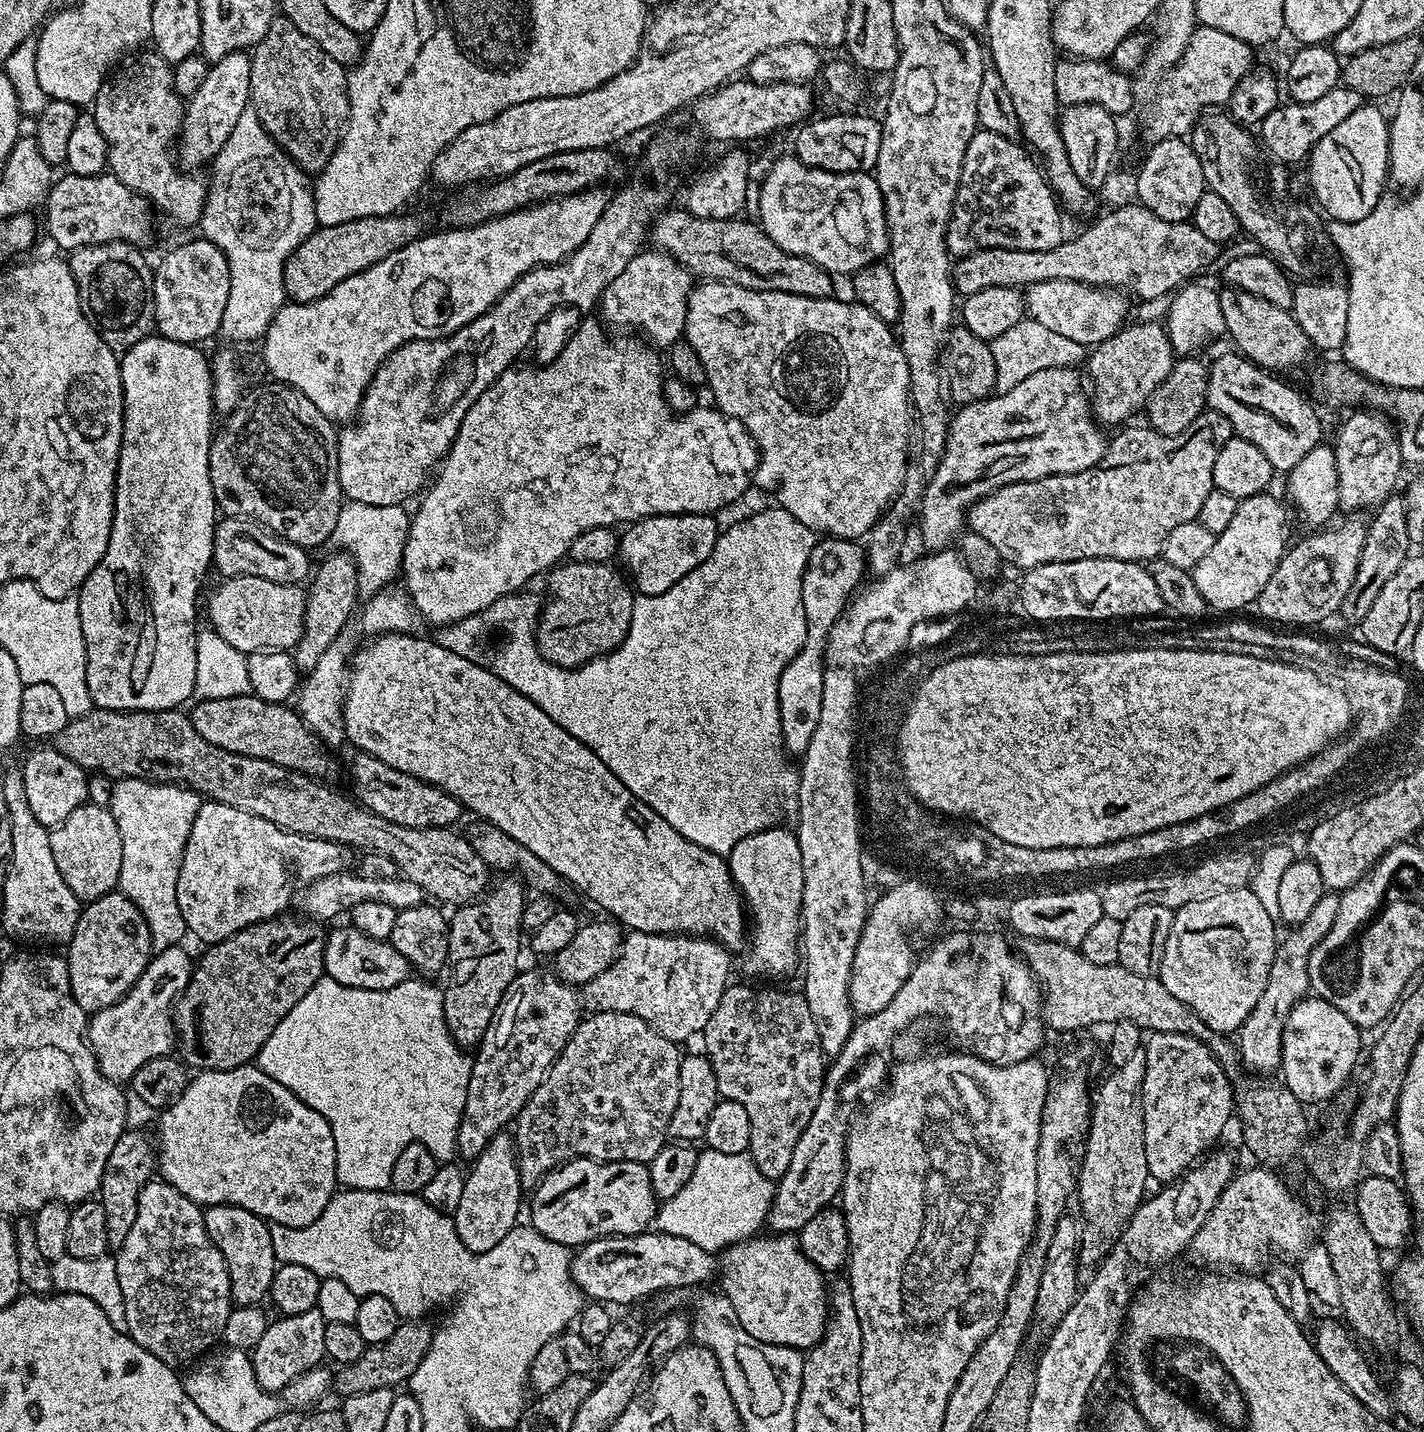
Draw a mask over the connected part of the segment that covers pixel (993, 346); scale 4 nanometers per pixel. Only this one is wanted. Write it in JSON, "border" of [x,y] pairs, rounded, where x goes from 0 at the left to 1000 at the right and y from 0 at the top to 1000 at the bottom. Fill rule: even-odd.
{"border":[[[723,221],[716,223],[714,227],[709,228],[701,236],[695,238],[695,243],[698,249],[699,272],[702,274],[711,272],[718,265],[722,264],[724,261],[728,261],[729,258],[755,256],[763,249],[761,240],[752,238],[751,236],[735,230],[732,226],[726,225]]]}

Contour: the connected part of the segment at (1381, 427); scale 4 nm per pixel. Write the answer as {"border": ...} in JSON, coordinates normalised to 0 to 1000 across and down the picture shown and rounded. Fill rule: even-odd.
{"border":[[[952,286],[950,291],[947,291],[944,293],[944,297],[941,299],[941,302],[938,304],[937,312],[938,314],[938,322],[940,323],[940,338],[941,342],[941,355],[947,357],[947,359],[955,359],[957,355],[966,356],[969,352],[981,343],[980,337],[983,335],[983,327],[985,322],[983,320],[983,306],[978,294],[975,291],[966,286]]]}

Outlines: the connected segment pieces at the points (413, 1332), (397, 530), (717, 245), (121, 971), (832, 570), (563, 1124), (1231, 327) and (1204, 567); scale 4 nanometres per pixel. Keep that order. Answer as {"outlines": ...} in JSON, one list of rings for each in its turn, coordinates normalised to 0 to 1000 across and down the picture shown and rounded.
{"outlines":[[[[292,920],[282,923],[275,935],[256,941],[254,948],[241,953],[234,962],[234,970],[239,973],[238,976],[254,974],[265,970],[277,970],[279,966],[286,966],[294,955],[294,952],[301,945],[303,936],[304,925],[298,924],[301,923],[296,923]]],[[[244,349],[239,351],[237,365],[235,365],[234,381],[244,385],[250,393],[253,416],[261,418],[273,410],[275,404],[282,402],[284,396],[284,385],[287,378],[288,358],[284,352],[277,353],[260,353],[257,351]]],[[[470,145],[458,154],[456,168],[463,175],[468,176],[480,187],[499,196],[512,196],[529,203],[554,204],[561,207],[571,207],[575,209],[584,207],[585,191],[565,179],[558,179],[546,172],[537,163],[533,156],[523,152],[499,154],[490,152],[480,145]]],[[[82,622],[68,628],[61,629],[56,635],[54,649],[49,659],[51,666],[47,666],[48,679],[51,693],[60,707],[80,703],[97,686],[108,667],[105,647],[100,641],[100,635]]],[[[574,376],[566,392],[563,404],[563,426],[566,426],[567,435],[566,448],[563,454],[553,463],[552,468],[549,468],[549,473],[546,476],[548,506],[551,513],[551,524],[554,527],[565,526],[566,521],[569,521],[569,513],[572,513],[572,509],[577,501],[580,448],[584,442],[584,438],[590,434],[596,425],[597,417],[605,410],[604,404],[607,399],[608,400],[608,385],[600,377]]],[[[417,707],[411,709],[408,712],[407,716],[404,718],[404,721],[397,728],[397,730],[393,734],[388,745],[382,751],[382,755],[372,764],[369,772],[364,777],[361,783],[361,797],[362,803],[363,816],[365,818],[366,828],[368,831],[373,831],[379,826],[379,823],[385,818],[393,813],[397,813],[399,810],[407,810],[412,809],[414,810],[445,810],[449,813],[454,813],[465,803],[465,800],[470,795],[469,787],[471,781],[473,781],[473,772],[476,772],[476,750],[478,749],[478,741],[479,735],[477,735],[475,727],[469,726],[459,716],[454,715],[451,711],[445,708],[437,708],[436,707]]],[[[860,200],[856,202],[856,206],[861,235],[869,240],[870,248],[896,261],[912,256],[918,250],[920,247],[919,237],[905,216],[895,214],[895,211],[889,211],[889,208],[883,208],[871,201]]],[[[886,345],[870,350],[864,367],[854,372],[854,378],[853,381],[850,381],[847,390],[844,390],[844,392],[836,397],[841,413],[849,425],[855,425],[860,427],[857,429],[868,429],[870,428],[868,427],[870,425],[874,425],[876,422],[876,424],[881,422],[889,406],[892,406],[892,401],[895,401],[906,380],[905,355],[902,350],[900,349],[895,349],[893,345]]]]}

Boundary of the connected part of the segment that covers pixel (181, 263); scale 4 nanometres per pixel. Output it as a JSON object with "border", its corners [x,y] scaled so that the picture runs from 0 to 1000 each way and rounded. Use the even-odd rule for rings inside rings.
{"border":[[[138,166],[121,173],[109,185],[108,222],[109,231],[122,239],[140,241],[140,237],[151,235],[154,230],[159,208],[162,208],[162,186],[159,177],[150,169]]]}

